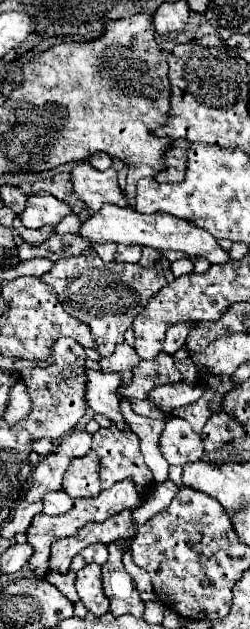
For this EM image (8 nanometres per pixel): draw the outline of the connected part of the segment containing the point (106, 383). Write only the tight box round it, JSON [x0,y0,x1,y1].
[86,368,128,430]

